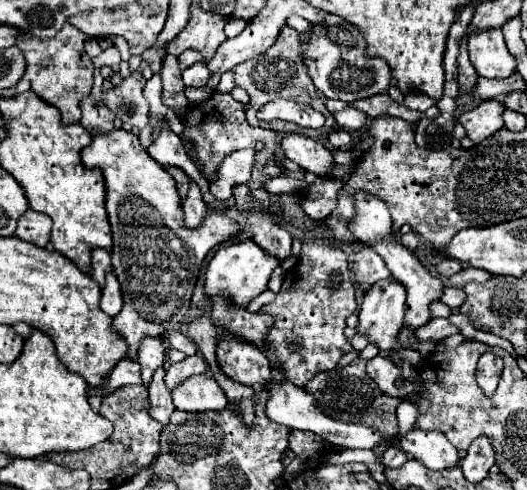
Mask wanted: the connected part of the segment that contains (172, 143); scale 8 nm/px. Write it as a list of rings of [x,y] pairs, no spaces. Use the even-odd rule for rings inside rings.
[[[159,119],[157,123],[159,127],[159,137],[153,141],[153,145],[147,149],[149,155],[161,163],[161,165],[175,165],[181,167],[191,179],[195,179],[199,183],[199,189],[203,193],[203,201],[207,205],[211,205],[215,201],[215,197],[209,193],[209,181],[201,177],[199,169],[195,167],[195,163],[191,161],[189,153],[183,147],[183,141],[169,129],[169,125],[165,123],[165,119]]]

